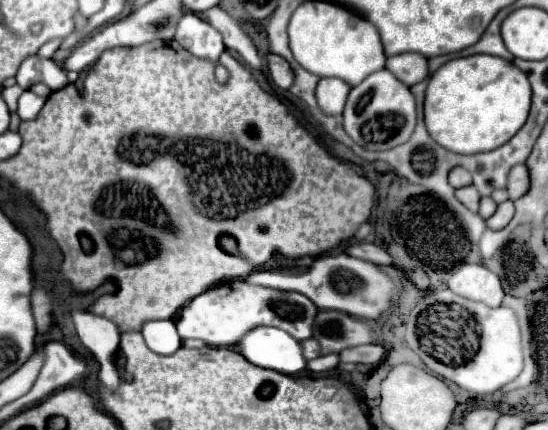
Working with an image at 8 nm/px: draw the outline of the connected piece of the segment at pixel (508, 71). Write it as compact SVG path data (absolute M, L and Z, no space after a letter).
M470 55L444 63L426 89L424 119L438 145L454 153L492 151L510 141L528 119L532 87L524 71L494 55Z

